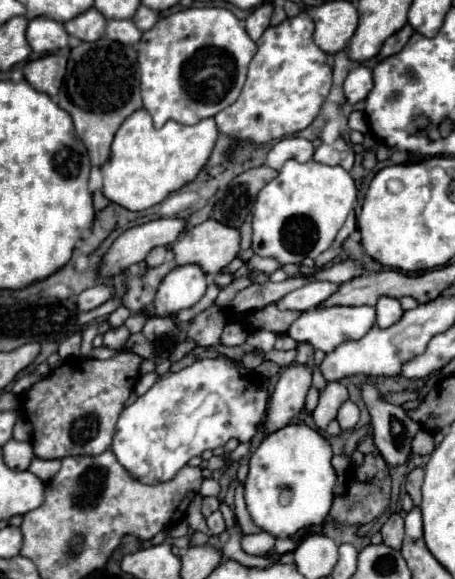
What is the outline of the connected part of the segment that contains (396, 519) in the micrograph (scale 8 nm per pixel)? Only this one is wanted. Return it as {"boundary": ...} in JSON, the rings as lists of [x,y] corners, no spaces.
{"boundary":[[[392,514],[386,524],[382,526],[382,538],[384,538],[384,544],[394,548],[394,550],[400,550],[402,548],[402,538],[404,538],[404,518],[400,514]]]}

